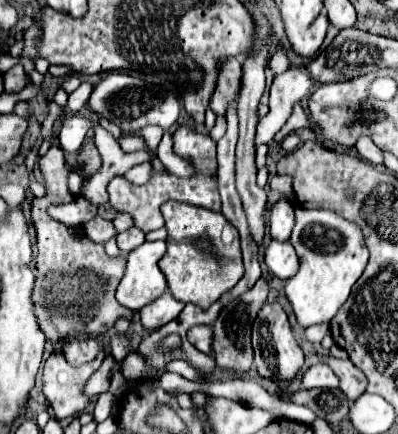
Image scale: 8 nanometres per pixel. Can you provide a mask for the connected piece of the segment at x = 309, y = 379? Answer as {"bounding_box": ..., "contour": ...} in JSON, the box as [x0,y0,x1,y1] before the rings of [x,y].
{"bounding_box":[302,362,338,388],"contour":[[[318,362],[304,372],[302,384],[304,384],[304,388],[336,388],[338,378],[328,364]]]}

